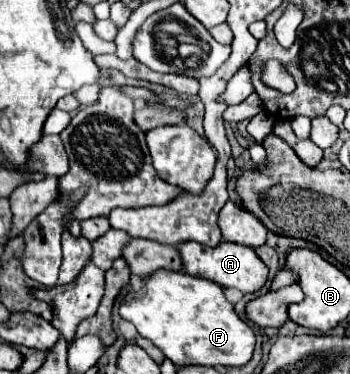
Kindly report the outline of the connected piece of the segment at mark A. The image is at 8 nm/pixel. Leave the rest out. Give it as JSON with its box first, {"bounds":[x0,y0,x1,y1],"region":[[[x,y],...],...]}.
{"bounds":[177,240,269,294],"region":[[[225,240],[215,248],[199,246],[199,242],[183,242],[183,244],[177,244],[177,250],[181,254],[183,270],[187,274],[213,280],[219,286],[231,286],[231,288],[237,288],[243,294],[247,294],[247,292],[259,290],[267,280],[267,272],[269,272],[267,266],[261,262],[261,258],[255,254],[255,250],[249,246],[233,244],[233,242],[225,242]]]}

